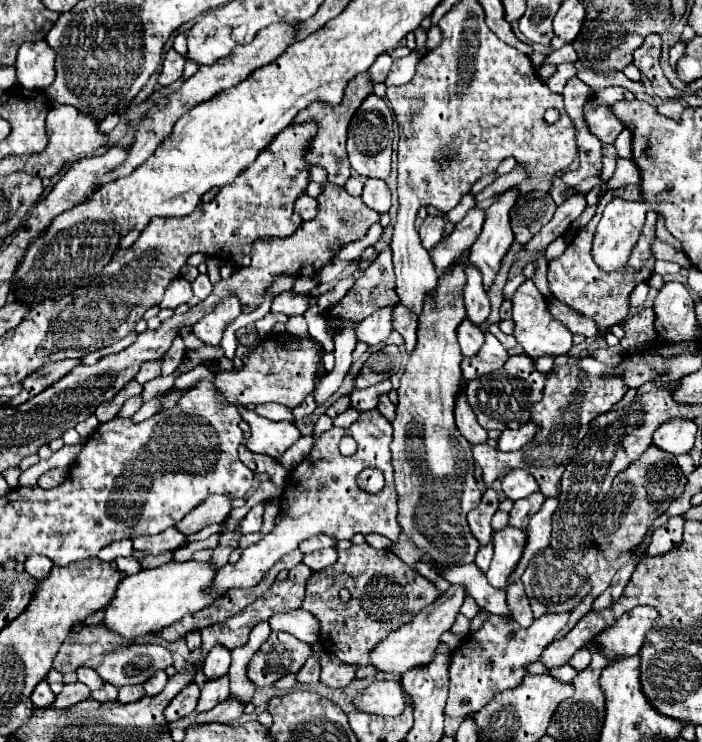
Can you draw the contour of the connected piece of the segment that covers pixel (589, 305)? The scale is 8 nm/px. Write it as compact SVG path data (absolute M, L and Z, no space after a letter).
M608 190L599 198L597 204L597 214L593 216L593 220L589 220L589 224L585 228L579 228L571 242L567 244L565 252L557 258L549 262L549 274L547 274L547 282L549 282L549 290L551 294L567 304L569 308L573 308L577 314L587 316L591 320L595 320L597 328L599 328L599 336L603 336L607 332L607 328L611 328L613 324L621 324L627 314L629 314L629 294L639 282L649 280L649 276L653 274L653 266L655 266L655 254L651 250L653 240L655 238L655 225L657 224L657 214L653 210L647 212L647 220L643 226L643 234L640 235L639 242L631 254L631 262L627 264L627 268L623 272L615 272L615 274L605 274L603 270L597 268L597 264L591 258L591 242L593 242L593 232L595 226L601 218L605 206L612 200L615 193Z

